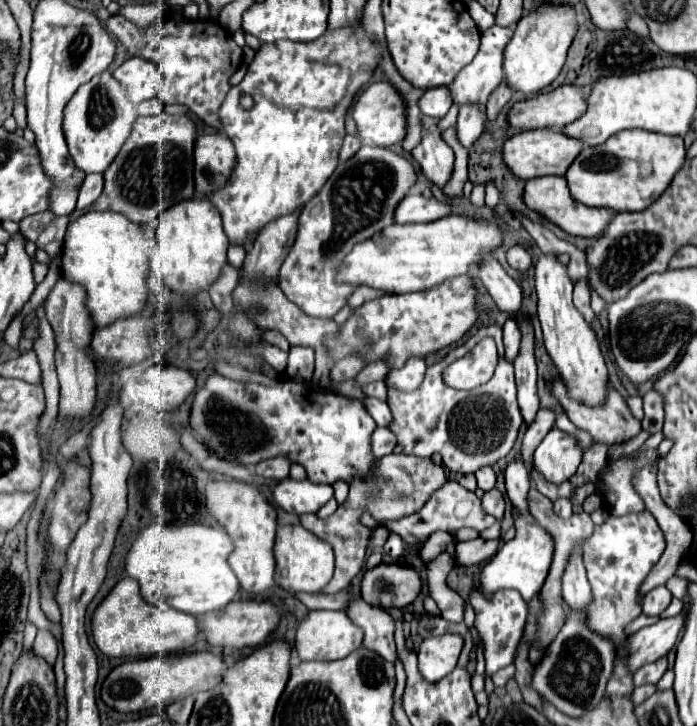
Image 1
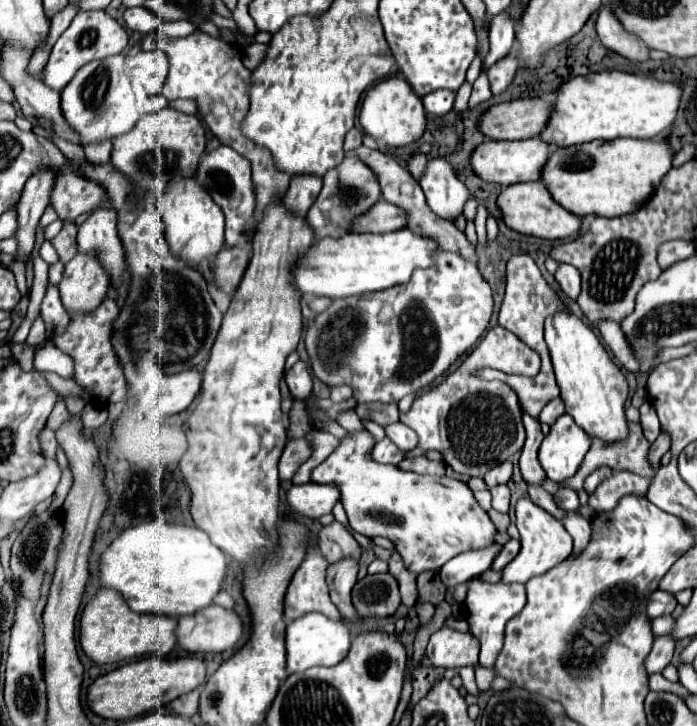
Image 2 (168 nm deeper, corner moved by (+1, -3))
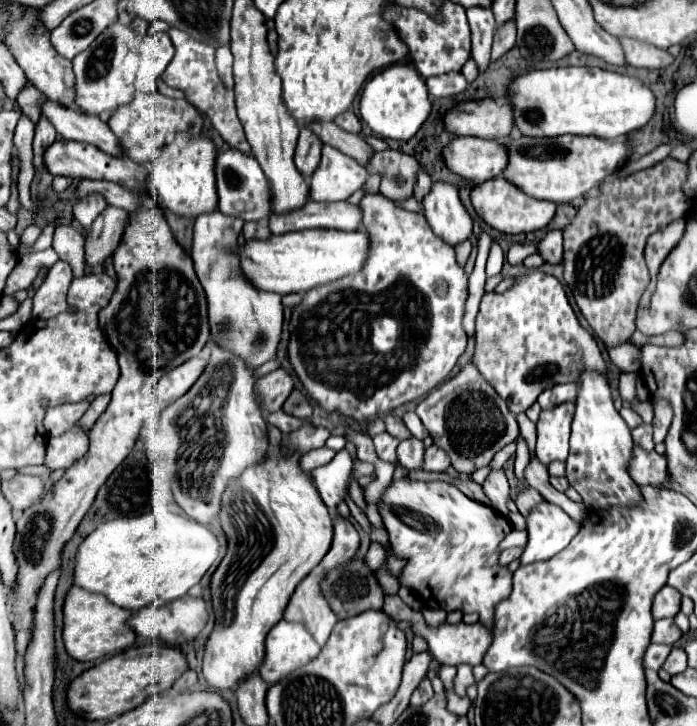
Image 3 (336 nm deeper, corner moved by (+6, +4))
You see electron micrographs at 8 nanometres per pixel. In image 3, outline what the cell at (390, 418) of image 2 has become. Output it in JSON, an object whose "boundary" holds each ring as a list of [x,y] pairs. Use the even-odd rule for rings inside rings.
{"boundary":[[[385,414],[385,416],[383,416],[383,422],[385,422],[387,432],[389,432],[391,436],[395,436],[395,438],[399,438],[399,440],[403,440],[403,438],[409,438],[409,436],[411,436],[411,434],[409,434],[409,430],[405,428],[405,424],[403,424],[403,420],[401,420],[399,416]]]}

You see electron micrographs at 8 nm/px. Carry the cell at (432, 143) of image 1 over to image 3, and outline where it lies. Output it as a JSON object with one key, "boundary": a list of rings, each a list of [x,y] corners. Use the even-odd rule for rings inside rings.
{"boundary":[[[437,180],[431,184],[429,194],[423,198],[423,214],[433,232],[451,246],[471,234],[473,220],[459,198],[459,188],[449,182]]]}

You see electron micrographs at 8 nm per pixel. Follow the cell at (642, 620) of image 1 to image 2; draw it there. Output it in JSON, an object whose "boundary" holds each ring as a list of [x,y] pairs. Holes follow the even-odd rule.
{"boundary":[[[672,615],[658,617],[658,619],[652,621],[652,631],[654,631],[656,635],[668,635],[674,625],[676,625],[676,623],[674,623],[674,617],[672,617]]]}

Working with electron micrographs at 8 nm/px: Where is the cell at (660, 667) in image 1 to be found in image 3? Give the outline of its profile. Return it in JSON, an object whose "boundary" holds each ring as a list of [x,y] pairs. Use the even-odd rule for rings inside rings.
{"boundary":[[[663,618],[663,620],[657,620],[655,622],[655,628],[653,628],[653,636],[651,636],[651,642],[655,644],[677,644],[677,640],[681,638],[681,630],[675,626],[673,618]]]}

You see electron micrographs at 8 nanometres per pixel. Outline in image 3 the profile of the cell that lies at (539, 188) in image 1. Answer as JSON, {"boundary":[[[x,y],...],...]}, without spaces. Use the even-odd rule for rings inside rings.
{"boundary":[[[493,178],[473,188],[471,202],[477,210],[477,214],[495,230],[505,234],[523,234],[523,232],[535,232],[545,228],[557,212],[557,204],[547,200],[537,200],[527,196],[523,190],[519,190],[515,184],[511,184],[507,178]]]}

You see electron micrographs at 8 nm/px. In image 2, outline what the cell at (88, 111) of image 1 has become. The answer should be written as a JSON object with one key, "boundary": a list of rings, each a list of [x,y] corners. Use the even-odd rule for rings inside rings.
{"boundary":[[[122,53],[100,61],[90,61],[90,65],[80,67],[76,77],[62,89],[62,113],[66,121],[80,133],[82,145],[128,133],[140,119],[132,81],[124,73],[124,61],[126,57]]]}

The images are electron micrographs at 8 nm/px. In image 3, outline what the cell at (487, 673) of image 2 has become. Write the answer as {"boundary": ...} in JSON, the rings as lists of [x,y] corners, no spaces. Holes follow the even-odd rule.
{"boundary":[[[461,664],[457,670],[459,670],[459,672],[457,672],[457,678],[455,678],[455,692],[457,692],[459,696],[465,696],[465,690],[467,690],[471,684],[475,684],[473,668],[471,668],[469,664]]]}

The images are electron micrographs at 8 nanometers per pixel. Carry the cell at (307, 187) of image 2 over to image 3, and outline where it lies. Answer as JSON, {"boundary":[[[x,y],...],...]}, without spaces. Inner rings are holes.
{"boundary":[[[301,130],[295,150],[295,166],[305,178],[311,178],[317,170],[321,160],[321,146],[323,142],[319,142],[319,136],[315,136],[311,130]]]}

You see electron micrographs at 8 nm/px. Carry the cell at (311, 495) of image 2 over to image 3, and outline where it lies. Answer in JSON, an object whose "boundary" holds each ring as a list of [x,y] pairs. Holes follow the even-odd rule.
{"boundary":[[[341,450],[329,464],[319,466],[311,472],[311,480],[319,492],[319,498],[329,510],[333,510],[343,500],[343,492],[351,476],[351,466],[353,460],[349,452]]]}

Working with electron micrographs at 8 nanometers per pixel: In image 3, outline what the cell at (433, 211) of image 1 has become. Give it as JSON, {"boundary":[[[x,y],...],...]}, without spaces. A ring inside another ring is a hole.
{"boundary":[[[307,202],[307,210],[295,210],[287,218],[271,218],[273,234],[283,234],[303,228],[337,228],[359,230],[363,224],[363,210],[351,202]]]}

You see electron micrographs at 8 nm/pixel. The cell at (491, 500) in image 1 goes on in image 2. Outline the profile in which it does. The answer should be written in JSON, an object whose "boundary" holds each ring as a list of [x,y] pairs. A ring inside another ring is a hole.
{"boundary":[[[496,485],[490,489],[490,493],[492,493],[492,507],[496,507],[496,511],[500,511],[500,513],[508,513],[508,509],[510,509],[508,485]]]}

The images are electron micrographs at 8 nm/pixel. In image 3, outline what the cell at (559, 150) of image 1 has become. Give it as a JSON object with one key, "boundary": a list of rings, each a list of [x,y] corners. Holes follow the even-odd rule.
{"boundary":[[[453,138],[443,156],[451,172],[477,184],[503,176],[507,168],[507,146],[499,140]]]}

